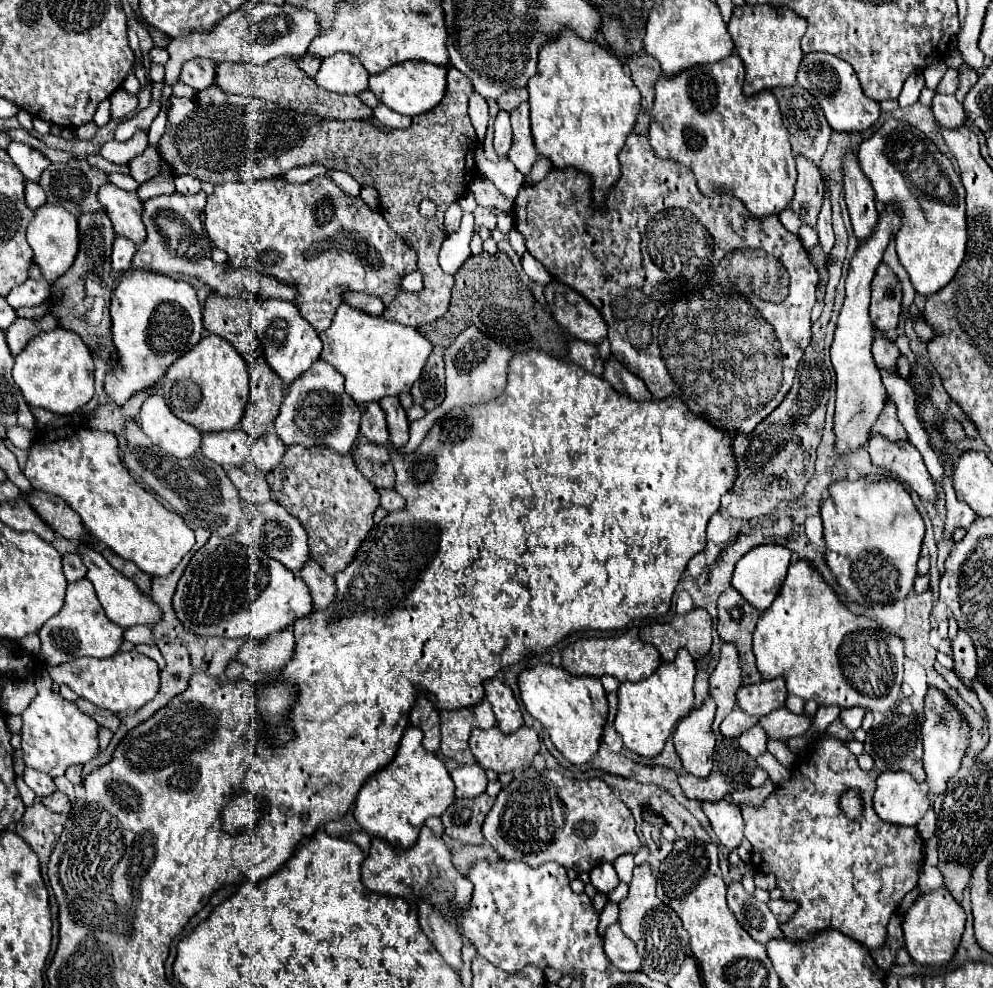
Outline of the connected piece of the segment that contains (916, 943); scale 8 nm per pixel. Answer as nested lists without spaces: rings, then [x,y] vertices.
[[[946,888],[920,894],[918,900],[904,914],[902,930],[904,930],[906,950],[910,952],[912,960],[916,960],[918,964],[930,964],[930,966],[946,964],[954,956],[960,944],[964,922],[966,922],[966,914],[962,906],[950,896]]]

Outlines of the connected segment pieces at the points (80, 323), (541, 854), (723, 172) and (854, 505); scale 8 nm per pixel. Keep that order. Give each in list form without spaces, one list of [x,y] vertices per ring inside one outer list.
[[[106,212],[78,216],[78,230],[80,230],[80,248],[76,254],[76,260],[70,266],[70,270],[52,284],[52,292],[56,292],[58,304],[54,304],[50,312],[60,318],[60,326],[64,330],[76,332],[88,344],[88,348],[96,350],[96,354],[100,346],[100,358],[112,358],[114,346],[110,338],[108,308],[110,308],[112,290],[114,290],[110,252],[112,252],[112,242],[116,238],[116,232]]]
[[[522,770],[516,778],[500,790],[496,804],[484,820],[484,838],[494,846],[502,860],[520,860],[532,868],[546,864],[550,860],[564,868],[576,868],[578,872],[590,872],[596,864],[614,862],[620,854],[636,854],[640,840],[636,836],[636,820],[622,800],[618,800],[612,790],[600,780],[572,780],[556,770]]]
[[[730,54],[726,60],[714,62],[714,64],[698,64],[694,68],[686,68],[686,72],[678,72],[678,76],[662,76],[658,78],[656,84],[656,96],[654,96],[654,108],[652,108],[652,122],[650,122],[650,144],[656,152],[656,156],[660,158],[670,158],[676,160],[680,164],[684,164],[686,168],[690,168],[696,176],[696,184],[700,188],[700,192],[716,192],[716,188],[724,188],[724,190],[732,190],[732,194],[736,198],[740,198],[744,202],[744,206],[756,216],[756,218],[764,218],[770,214],[780,214],[792,200],[794,196],[794,180],[796,180],[796,166],[794,166],[794,156],[790,150],[790,142],[788,130],[782,122],[782,114],[778,108],[778,102],[774,98],[772,92],[758,92],[758,96],[744,96],[742,92],[742,84],[744,84],[744,64],[740,60],[738,54]]]
[[[862,476],[858,480],[840,480],[830,484],[828,498],[820,506],[820,514],[824,520],[824,538],[826,538],[826,562],[836,576],[838,584],[846,590],[846,594],[864,604],[888,604],[896,600],[904,600],[914,586],[914,578],[918,574],[916,562],[920,558],[920,544],[924,538],[924,522],[922,516],[912,502],[906,488],[892,476]]]

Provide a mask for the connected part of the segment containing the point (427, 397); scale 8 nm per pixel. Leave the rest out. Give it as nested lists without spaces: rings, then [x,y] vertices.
[[[434,350],[428,356],[426,366],[422,370],[422,376],[418,378],[418,384],[414,384],[414,388],[410,392],[412,392],[414,402],[424,406],[426,412],[434,410],[436,406],[442,404],[442,400],[444,400],[444,360],[442,360],[442,352]]]

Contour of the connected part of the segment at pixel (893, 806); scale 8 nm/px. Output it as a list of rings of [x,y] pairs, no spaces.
[[[882,772],[876,778],[874,810],[882,820],[916,826],[928,808],[930,802],[926,798],[926,788],[908,772]]]

